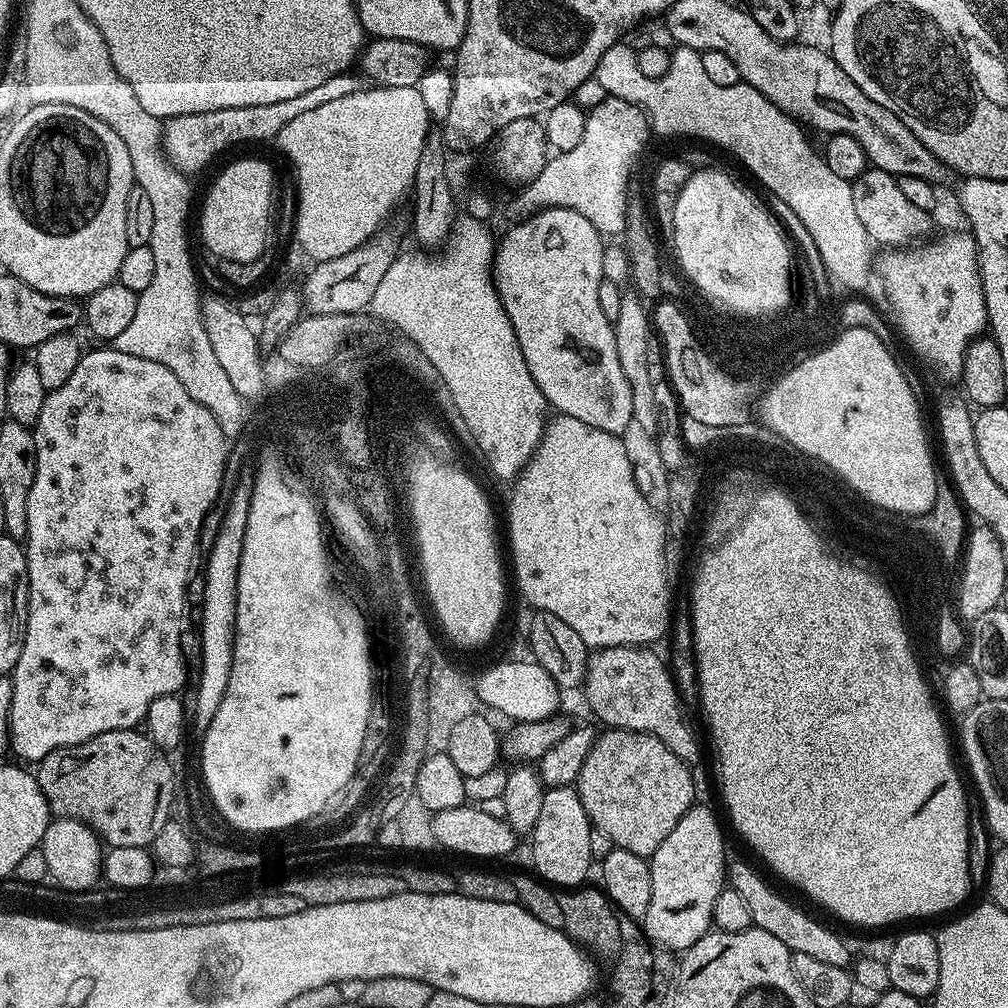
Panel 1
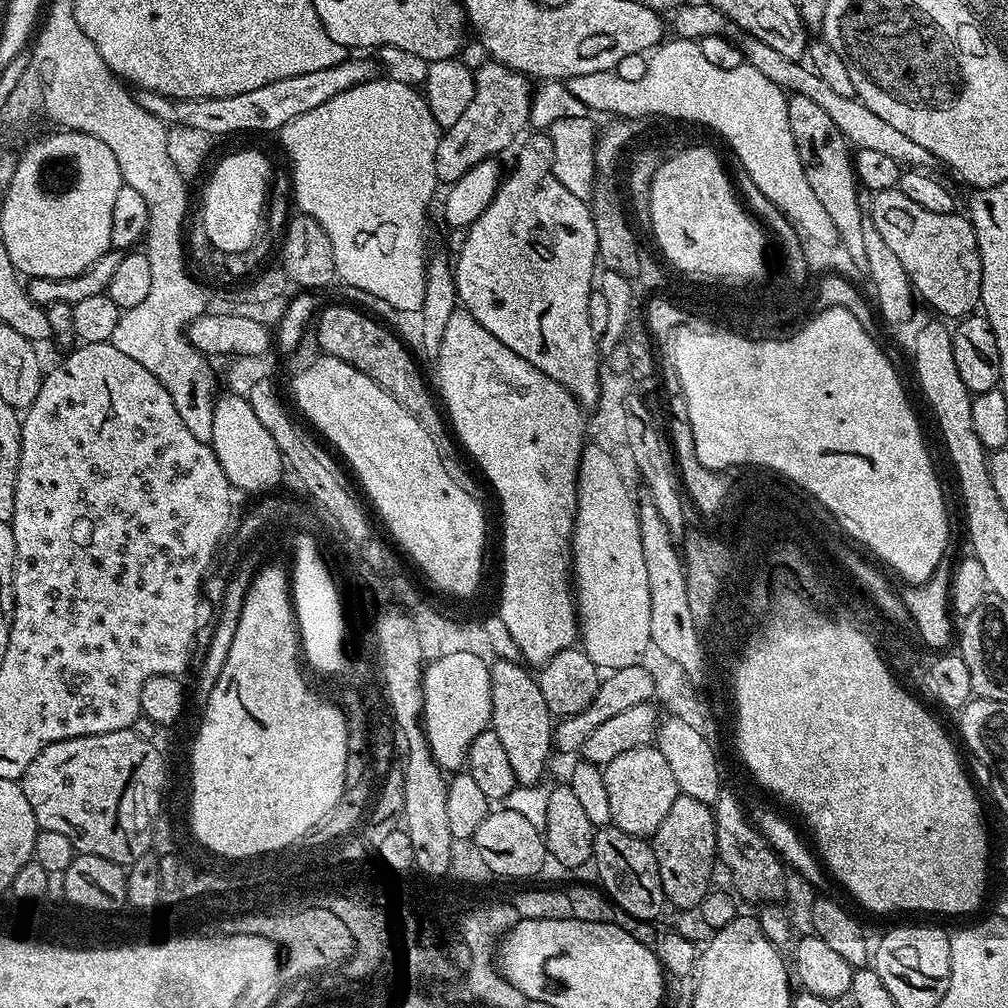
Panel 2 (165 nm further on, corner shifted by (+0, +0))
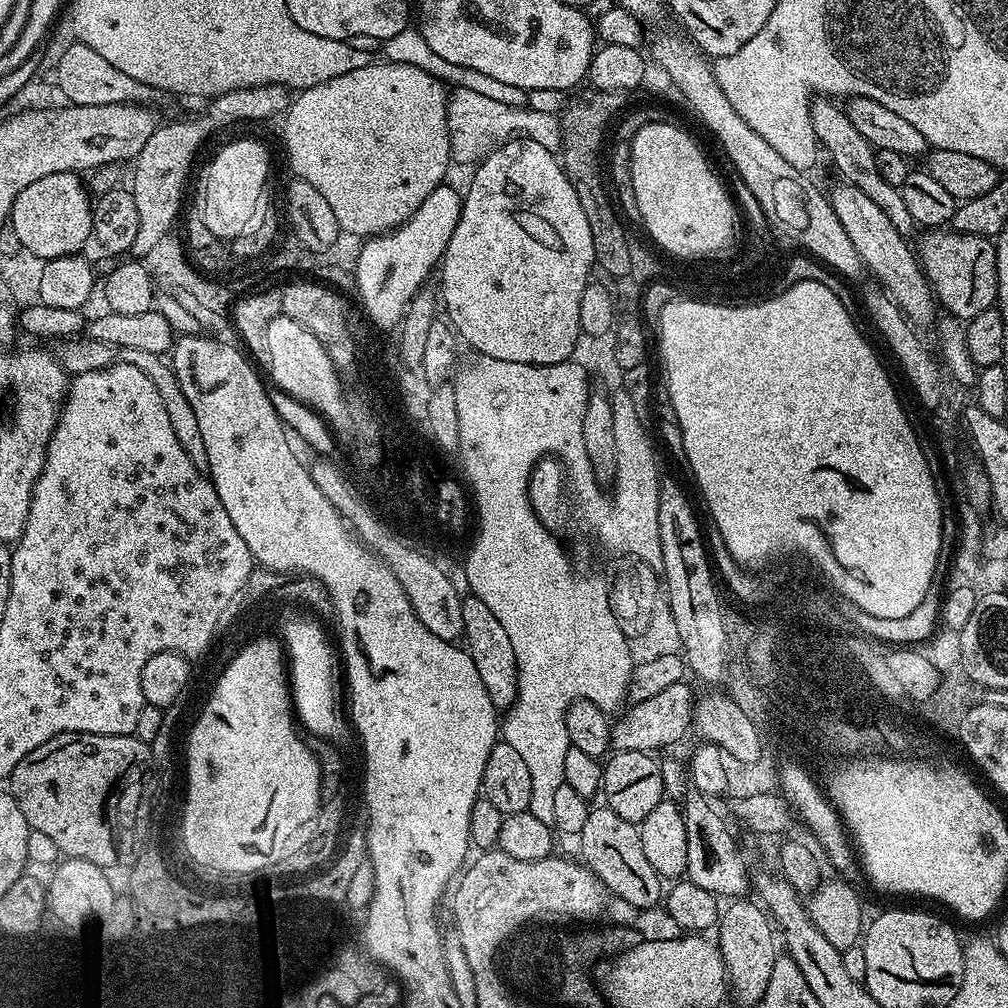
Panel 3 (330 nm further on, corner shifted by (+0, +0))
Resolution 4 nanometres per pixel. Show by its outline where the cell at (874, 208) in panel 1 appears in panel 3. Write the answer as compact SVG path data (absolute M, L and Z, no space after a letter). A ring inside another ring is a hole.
M928 230L923 235L920 248L918 244L920 266L932 286L939 307L947 315L967 322L974 318L974 314L982 314L982 310L997 303L996 246L989 237L955 230Z

